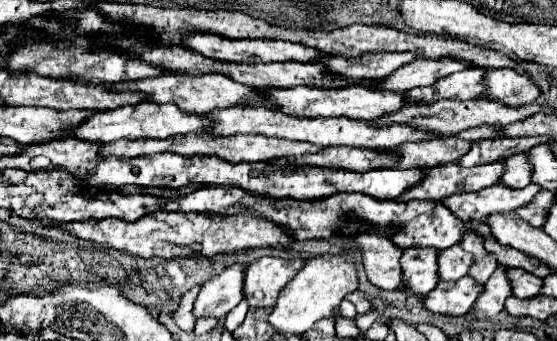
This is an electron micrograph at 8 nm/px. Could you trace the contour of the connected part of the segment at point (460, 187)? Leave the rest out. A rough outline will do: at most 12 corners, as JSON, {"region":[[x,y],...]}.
{"region":[[502,162],[428,168],[398,200],[442,200],[498,184]]}

